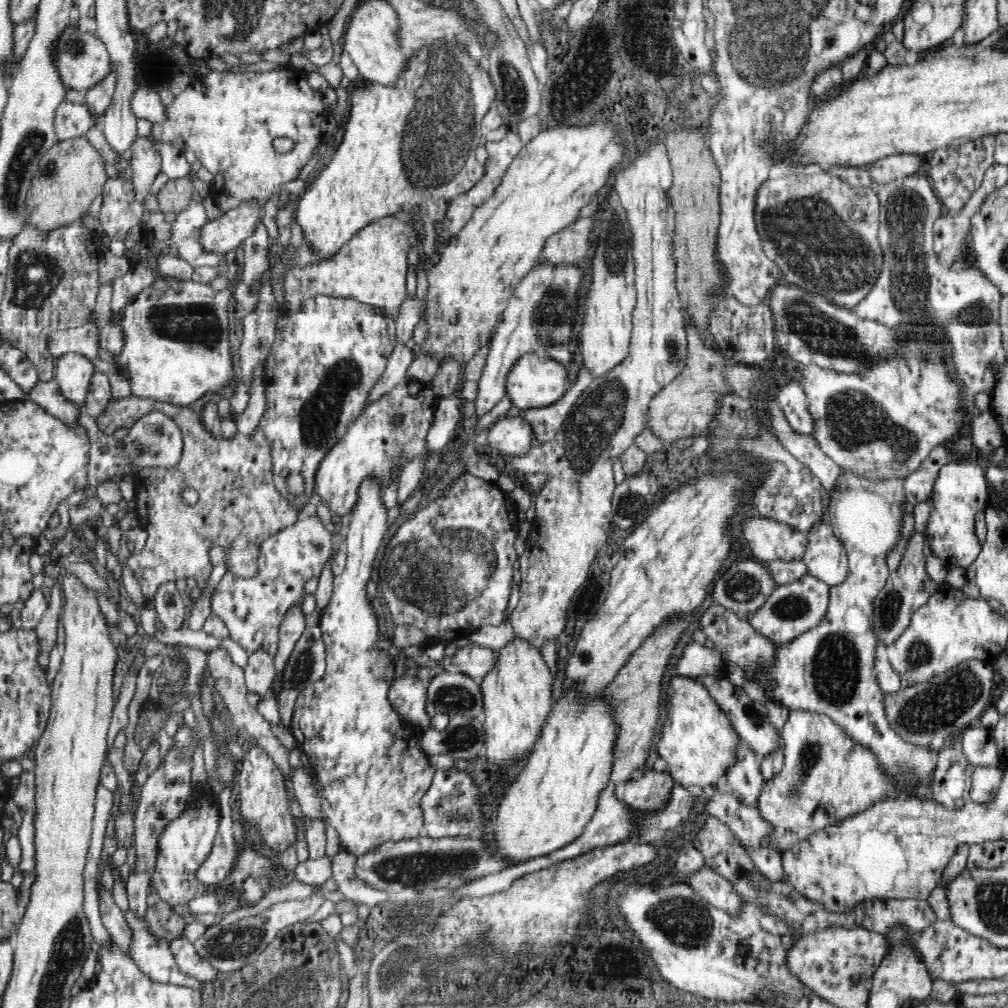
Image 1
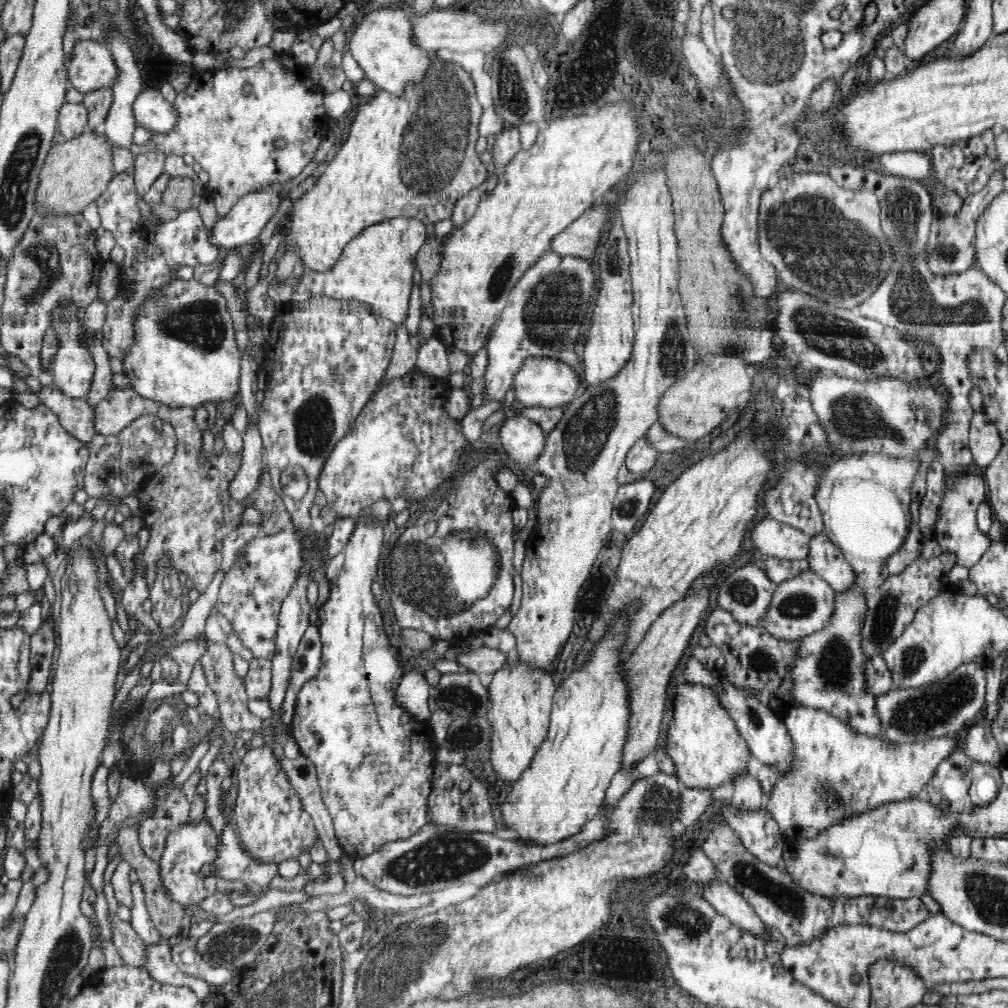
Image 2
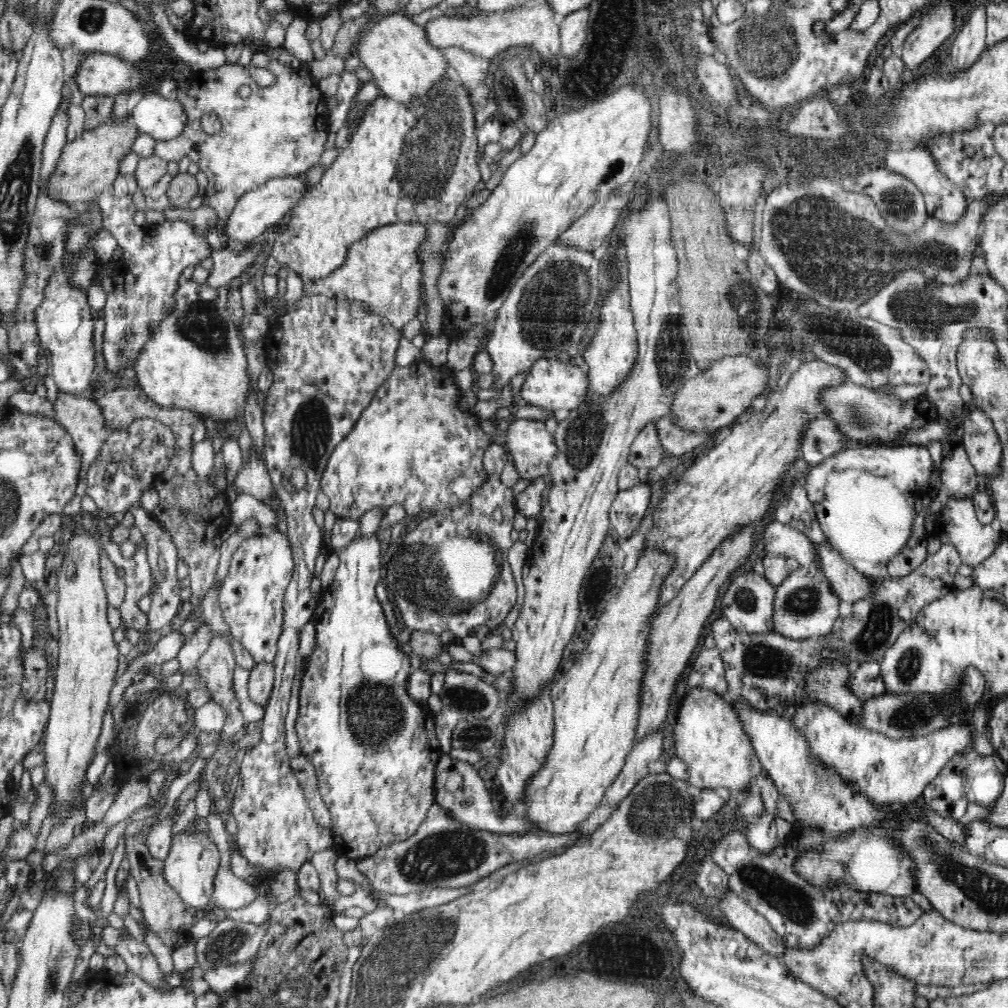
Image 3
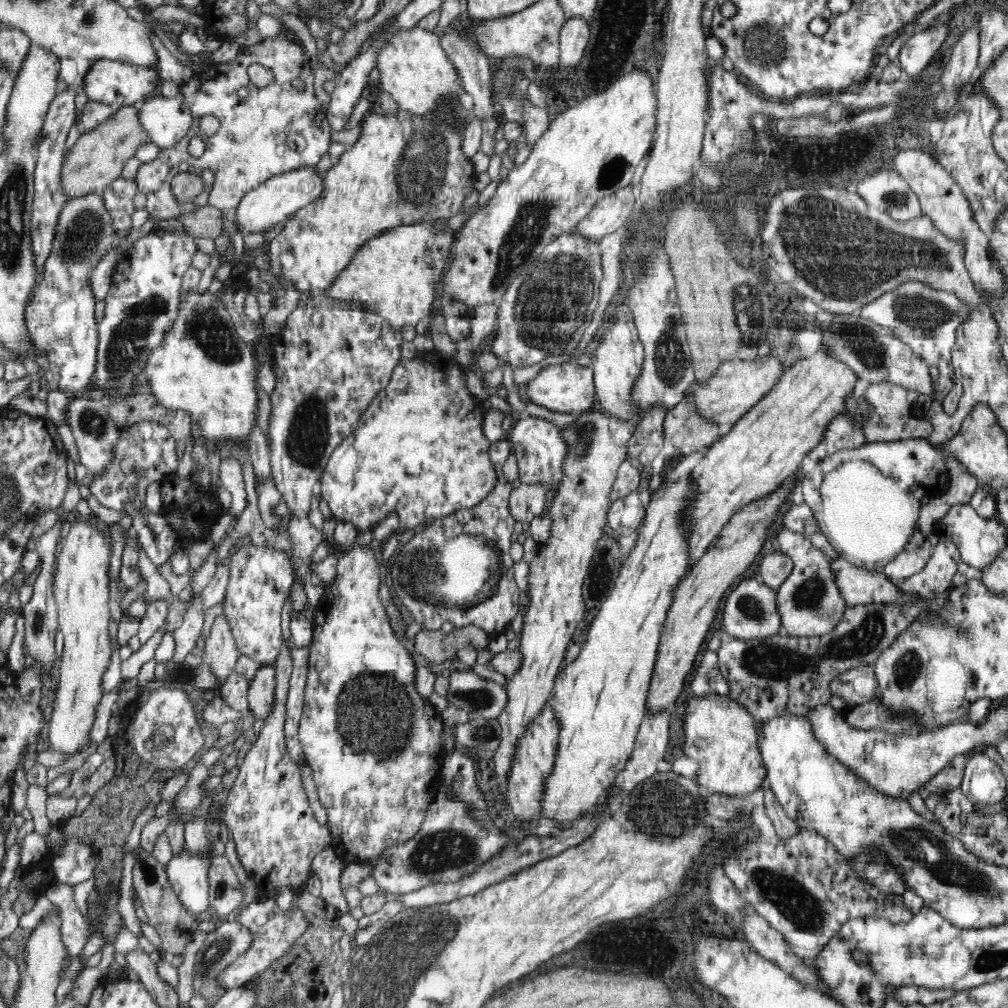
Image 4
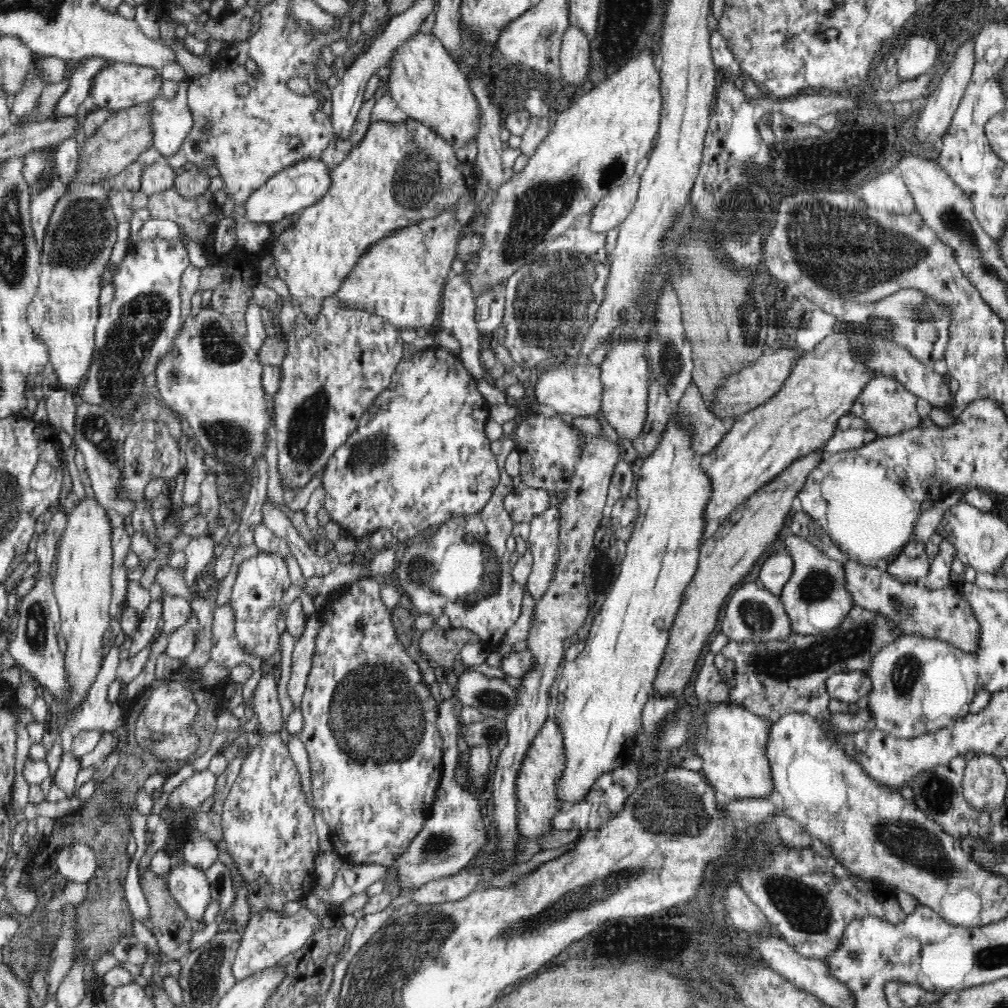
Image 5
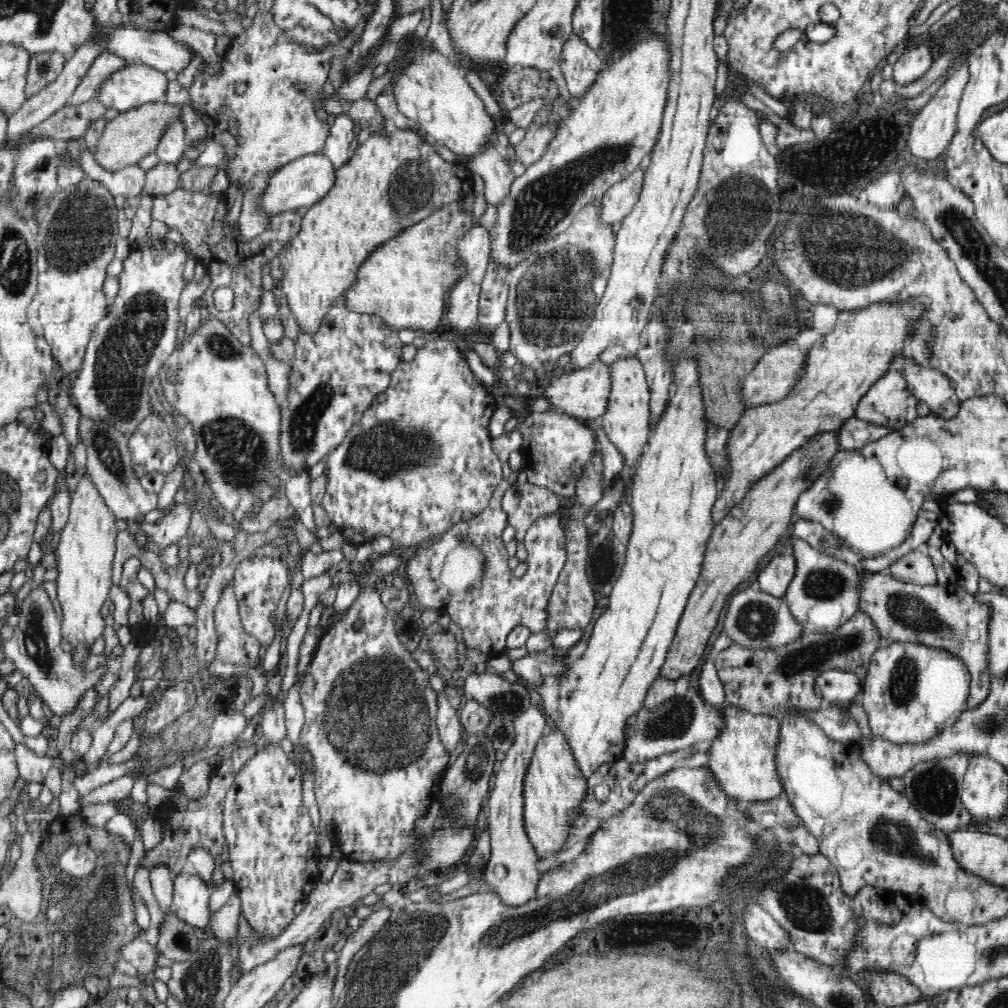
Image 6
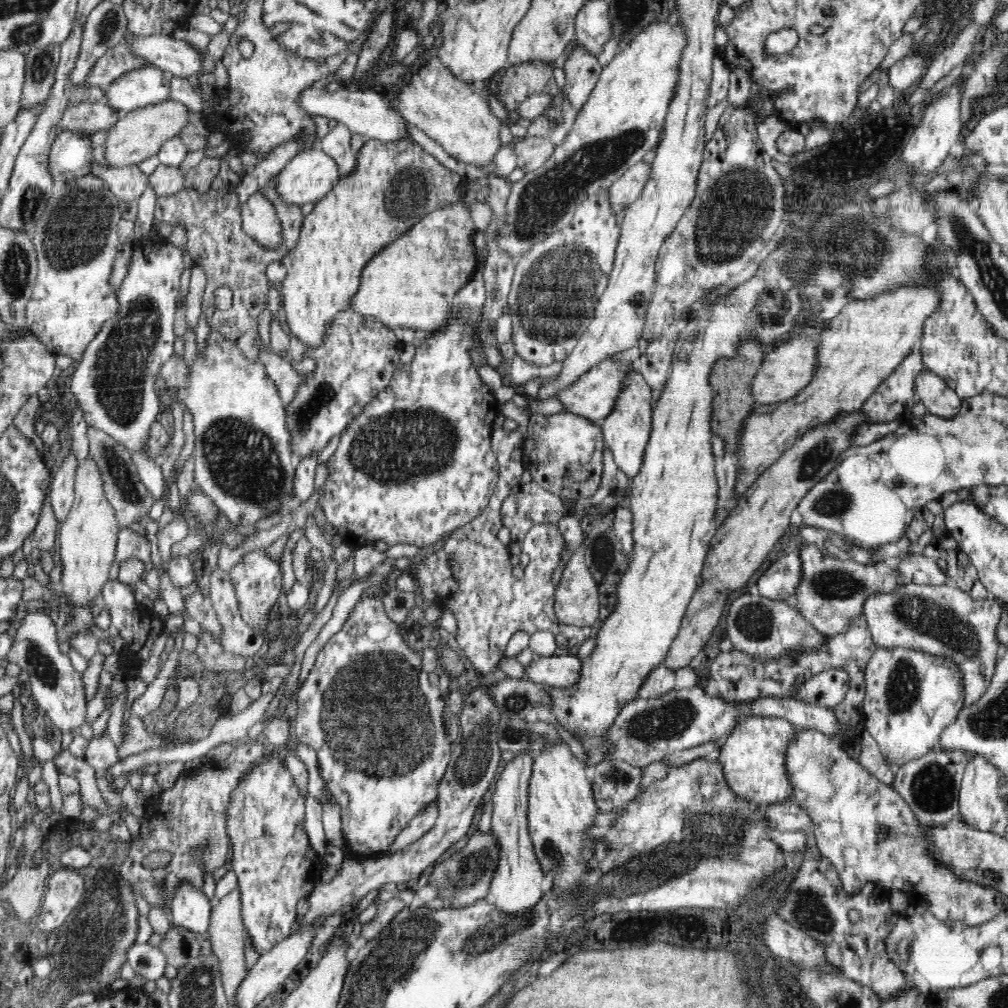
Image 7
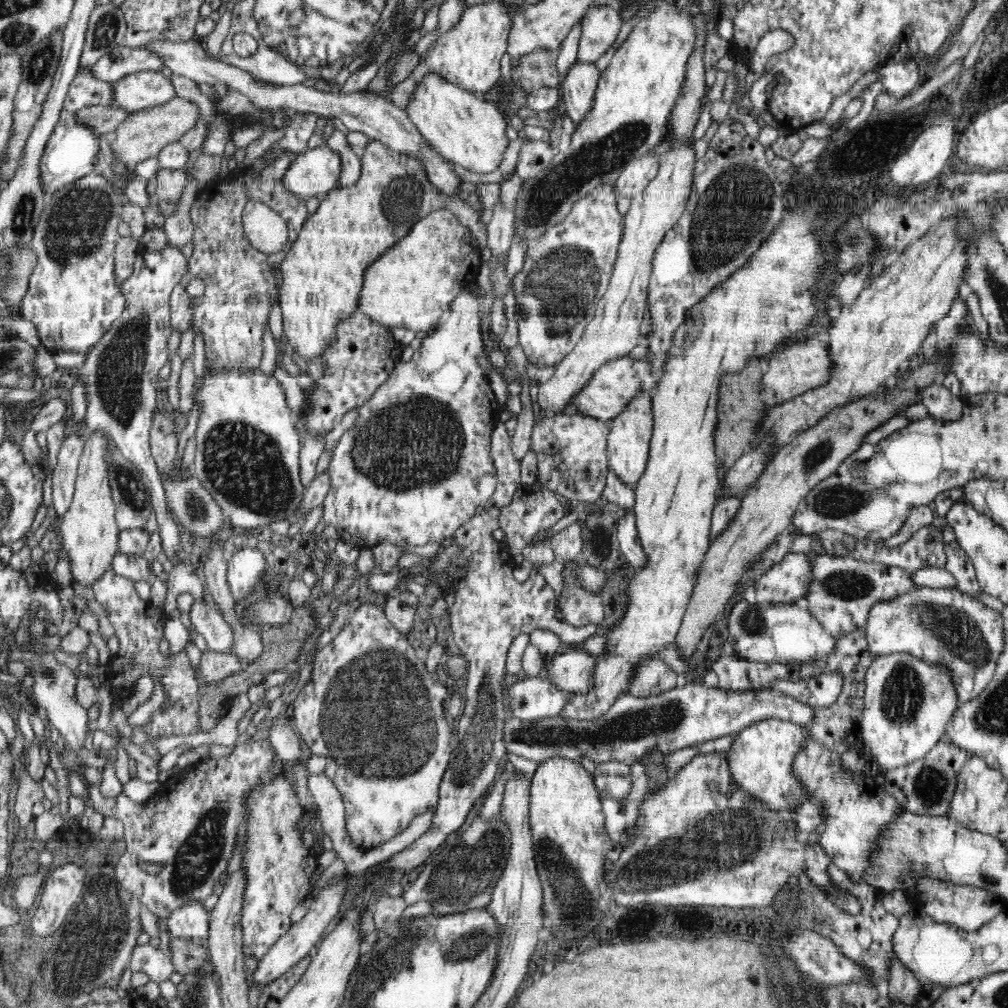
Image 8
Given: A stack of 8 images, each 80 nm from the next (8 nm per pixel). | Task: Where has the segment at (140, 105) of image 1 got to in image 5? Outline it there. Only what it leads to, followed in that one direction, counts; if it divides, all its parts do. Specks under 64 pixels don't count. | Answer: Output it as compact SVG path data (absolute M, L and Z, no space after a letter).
M187 75L178 83L179 89L174 98L168 100L164 96L159 96L148 104L150 106L148 123L154 131L153 147L162 158L174 156L193 128L193 115L187 102L190 81L191 77Z

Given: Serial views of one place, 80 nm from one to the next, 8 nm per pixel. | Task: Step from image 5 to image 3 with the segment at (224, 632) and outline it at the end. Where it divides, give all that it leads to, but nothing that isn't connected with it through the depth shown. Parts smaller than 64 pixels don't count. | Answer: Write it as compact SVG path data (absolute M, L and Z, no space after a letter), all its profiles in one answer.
M214 635L205 653L200 657L197 671L207 684L213 695L211 700L220 703L226 709L226 722L223 731L233 736L247 723L238 708L239 702L232 688L232 680L236 661L232 653L232 645L226 637Z

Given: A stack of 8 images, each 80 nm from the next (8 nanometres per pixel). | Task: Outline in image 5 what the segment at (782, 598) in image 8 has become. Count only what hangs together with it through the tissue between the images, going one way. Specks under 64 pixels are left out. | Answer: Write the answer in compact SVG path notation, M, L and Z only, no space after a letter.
M770 555L764 561L758 576L764 589L768 589L775 596L780 596L784 584L792 576L793 564L793 558L790 555Z

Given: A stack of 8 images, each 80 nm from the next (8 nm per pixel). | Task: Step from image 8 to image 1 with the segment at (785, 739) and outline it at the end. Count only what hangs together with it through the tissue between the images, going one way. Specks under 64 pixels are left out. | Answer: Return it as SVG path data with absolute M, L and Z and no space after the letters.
M690 677L672 678L672 682L666 688L666 722L662 728L662 740L658 742L658 752L666 760L668 774L674 779L675 784L697 791L716 786L718 779L734 764L738 745L739 735L733 724L706 687Z

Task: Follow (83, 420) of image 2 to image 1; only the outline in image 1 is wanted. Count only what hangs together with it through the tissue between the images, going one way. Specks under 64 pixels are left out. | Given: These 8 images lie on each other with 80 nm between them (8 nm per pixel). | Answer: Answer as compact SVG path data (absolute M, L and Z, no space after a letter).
M38 381L30 390L27 399L38 403L52 416L58 417L69 426L79 426L79 407L70 402L60 390L58 383L52 381Z

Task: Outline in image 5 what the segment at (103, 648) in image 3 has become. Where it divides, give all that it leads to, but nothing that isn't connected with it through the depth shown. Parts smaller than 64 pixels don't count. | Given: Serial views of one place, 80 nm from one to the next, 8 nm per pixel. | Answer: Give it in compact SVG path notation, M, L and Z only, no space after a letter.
M86 497L72 510L66 530L58 542L53 592L60 608L61 632L67 644L63 654L63 680L73 686L70 700L64 704L64 712L78 706L86 698L104 659L102 636L109 628L112 615L112 532L107 510L96 499Z

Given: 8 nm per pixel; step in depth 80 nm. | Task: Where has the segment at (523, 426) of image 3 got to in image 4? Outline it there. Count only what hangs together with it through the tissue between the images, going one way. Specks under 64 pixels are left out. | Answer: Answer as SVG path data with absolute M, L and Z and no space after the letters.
M540 417L516 420L509 431L512 454L518 460L520 481L526 485L556 487L563 480L563 462L567 460L566 441L554 423Z

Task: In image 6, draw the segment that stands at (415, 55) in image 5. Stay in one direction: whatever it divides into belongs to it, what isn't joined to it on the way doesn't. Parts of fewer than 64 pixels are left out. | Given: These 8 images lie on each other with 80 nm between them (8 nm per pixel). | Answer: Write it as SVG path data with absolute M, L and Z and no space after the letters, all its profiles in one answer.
M418 44L410 56L410 66L406 66L393 82L392 92L400 112L424 129L429 138L442 142L459 159L462 156L476 156L488 146L490 134L495 130L493 118L468 84L463 71L450 64L450 60L438 50L428 50L428 46Z

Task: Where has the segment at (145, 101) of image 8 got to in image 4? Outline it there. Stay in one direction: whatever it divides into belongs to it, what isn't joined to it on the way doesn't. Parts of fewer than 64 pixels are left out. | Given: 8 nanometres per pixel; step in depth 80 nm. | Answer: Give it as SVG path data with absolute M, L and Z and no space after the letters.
M109 59L91 62L90 70L83 77L83 89L89 100L110 104L115 108L139 105L145 99L154 96L158 86L158 73L152 67L138 67Z

